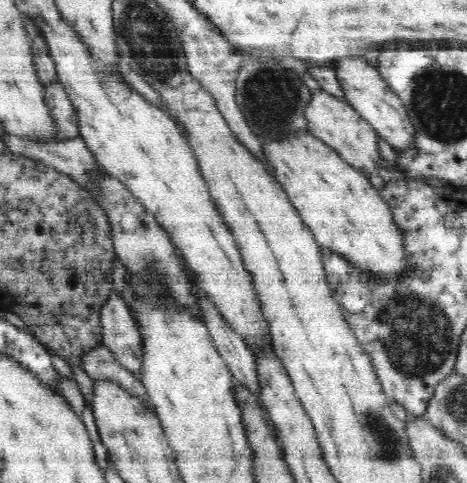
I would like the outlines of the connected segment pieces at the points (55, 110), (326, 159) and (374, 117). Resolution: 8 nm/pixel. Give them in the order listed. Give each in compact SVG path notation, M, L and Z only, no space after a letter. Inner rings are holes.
M59 80L52 82L48 88L45 88L44 101L46 101L48 109L52 111L54 123L58 127L56 134L54 134L54 139L56 141L65 141L66 139L78 137L79 122L76 109L74 109L69 95Z
M312 133L294 134L290 138L278 135L276 140L262 141L262 151L272 165L274 177L282 185L294 208L302 217L305 226L316 237L322 248L328 248L343 256L352 266L373 274L376 282L386 284L390 280L402 278L408 272L410 263L406 257L404 234L396 225L390 205L380 196L368 177L357 168L350 166L333 148L324 144Z
M362 55L340 58L332 66L336 69L340 87L345 93L346 102L354 107L354 110L365 121L372 125L372 128L382 137L382 140L388 142L393 149L399 152L412 148L414 140L416 140L414 125L404 108L402 100L383 81L378 69L368 64Z

